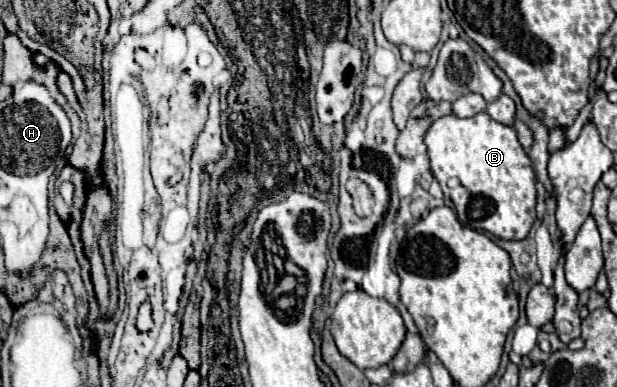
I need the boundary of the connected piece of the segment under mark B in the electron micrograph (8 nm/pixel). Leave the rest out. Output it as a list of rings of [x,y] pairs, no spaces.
[[[487,112],[473,118],[449,114],[433,122],[425,134],[425,144],[431,172],[445,197],[451,194],[457,216],[467,228],[491,232],[501,240],[523,240],[529,234],[537,206],[535,172],[513,126],[495,122]]]

